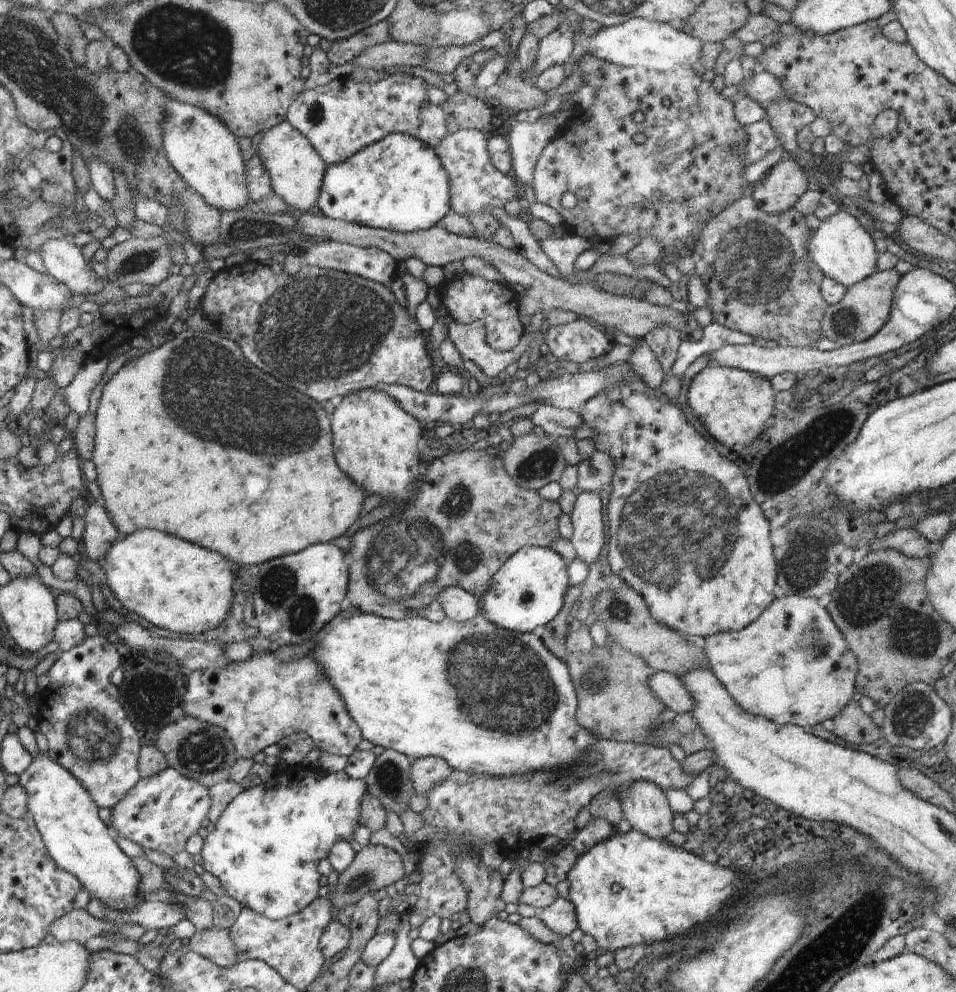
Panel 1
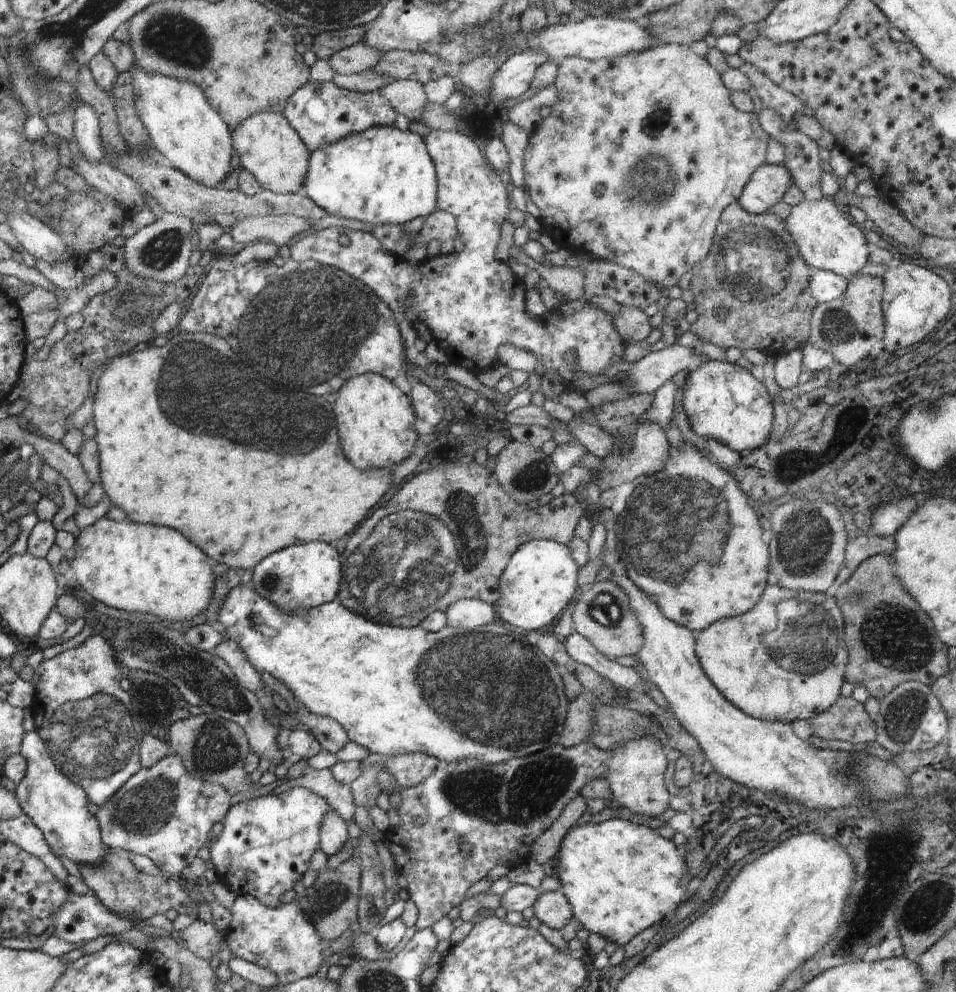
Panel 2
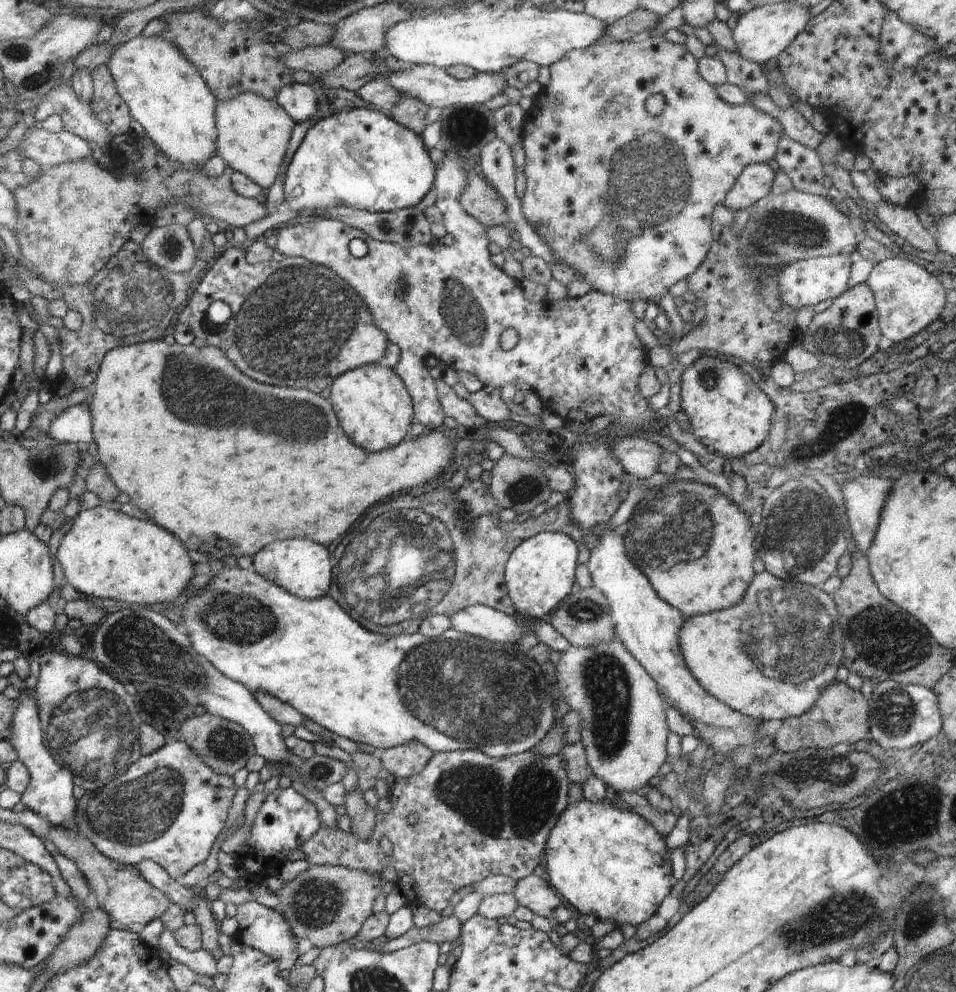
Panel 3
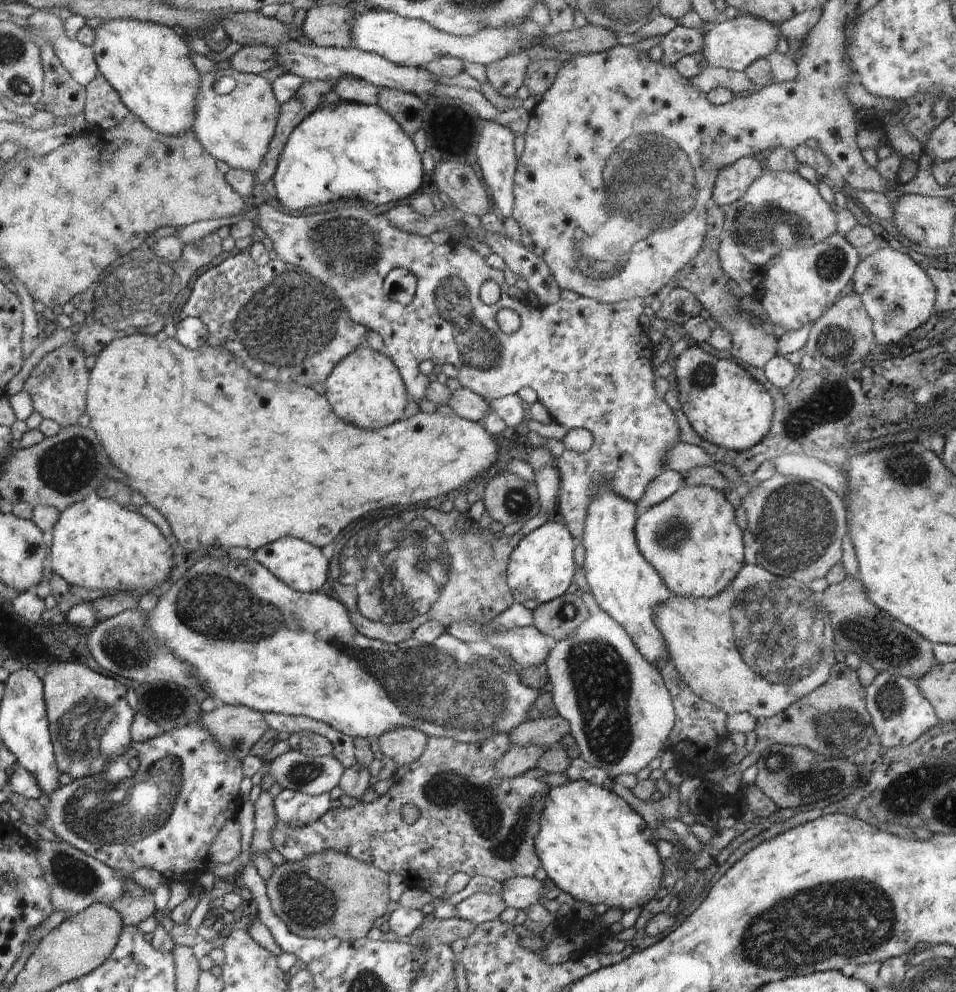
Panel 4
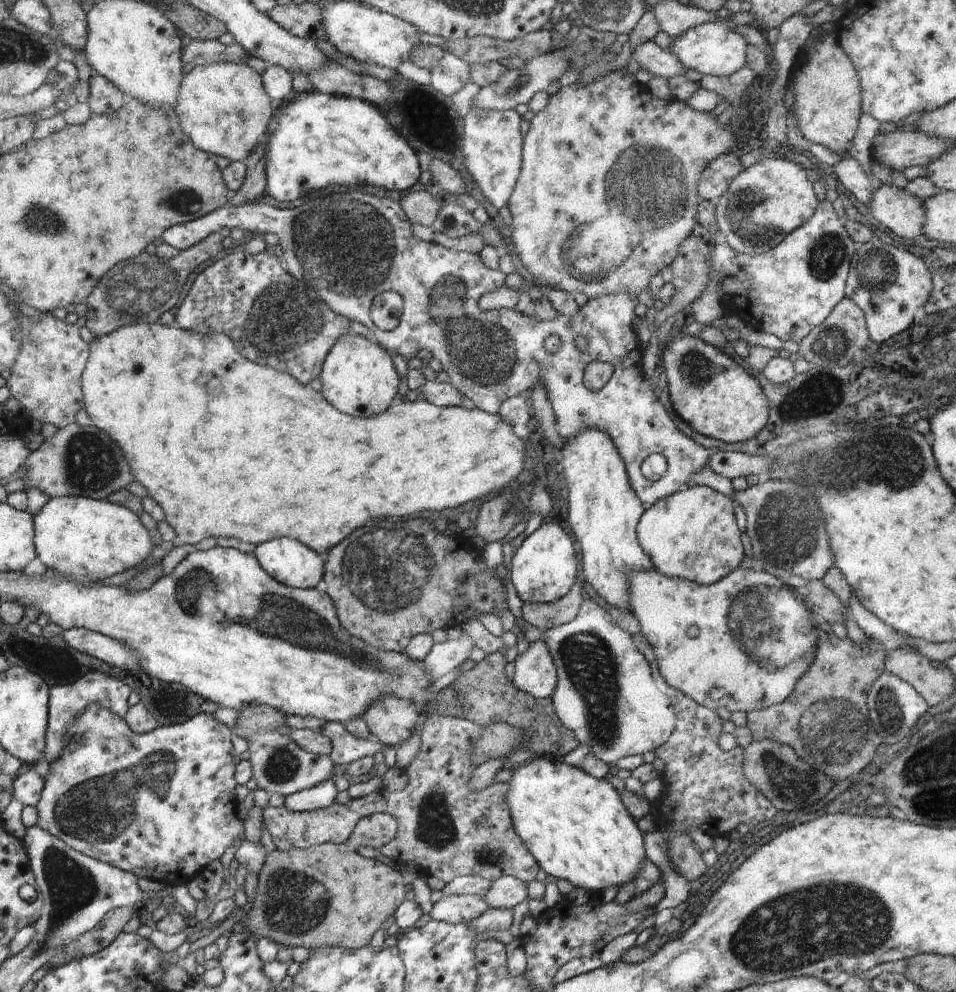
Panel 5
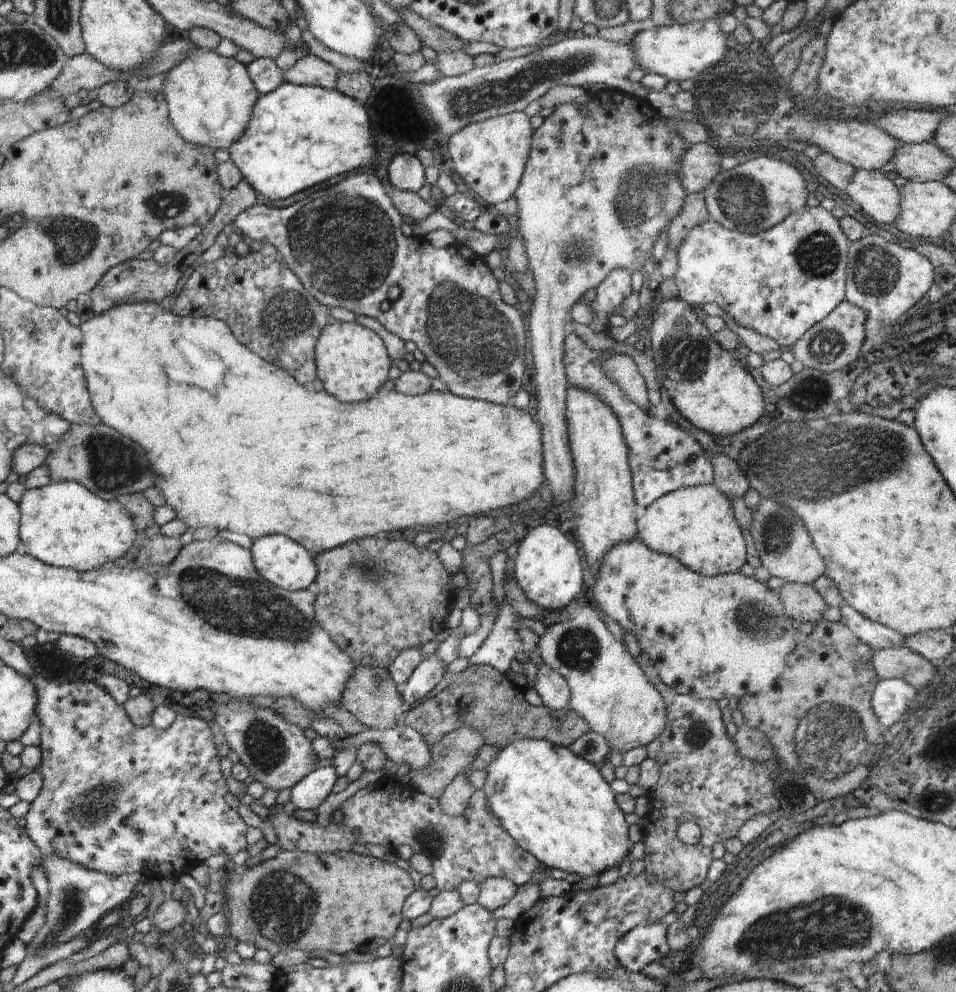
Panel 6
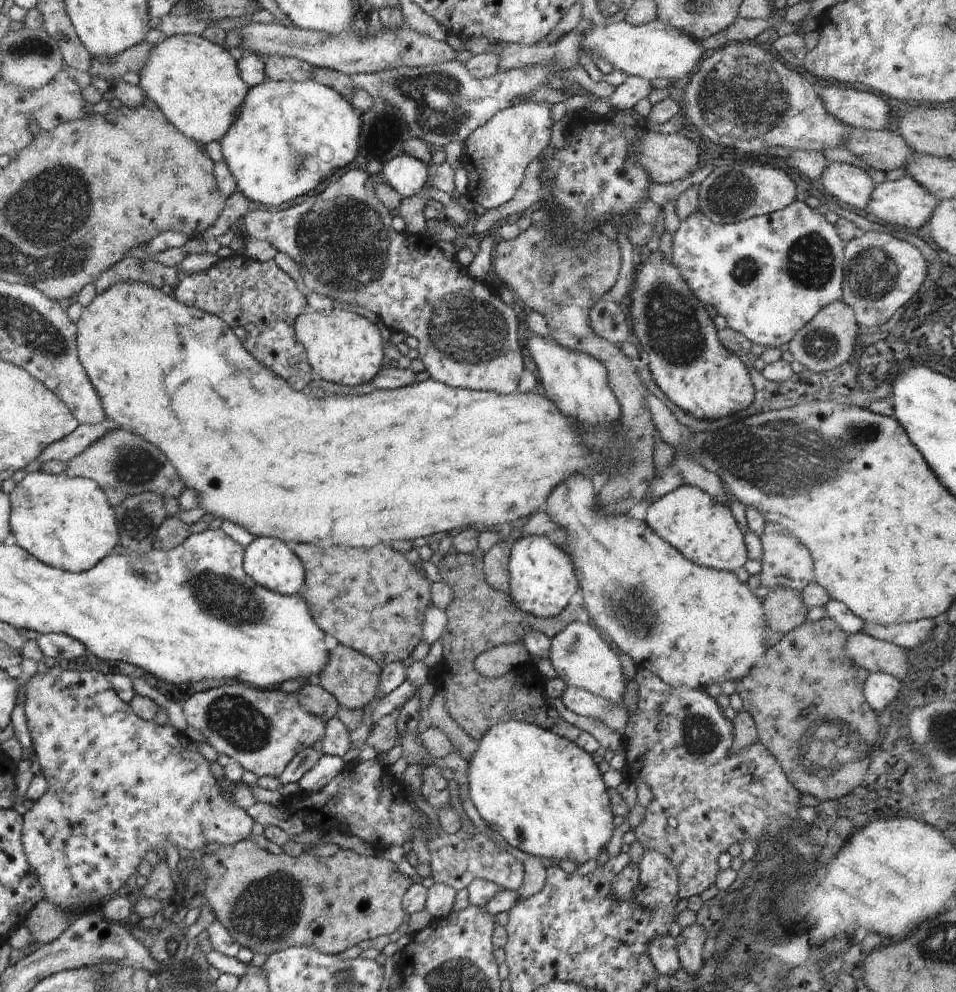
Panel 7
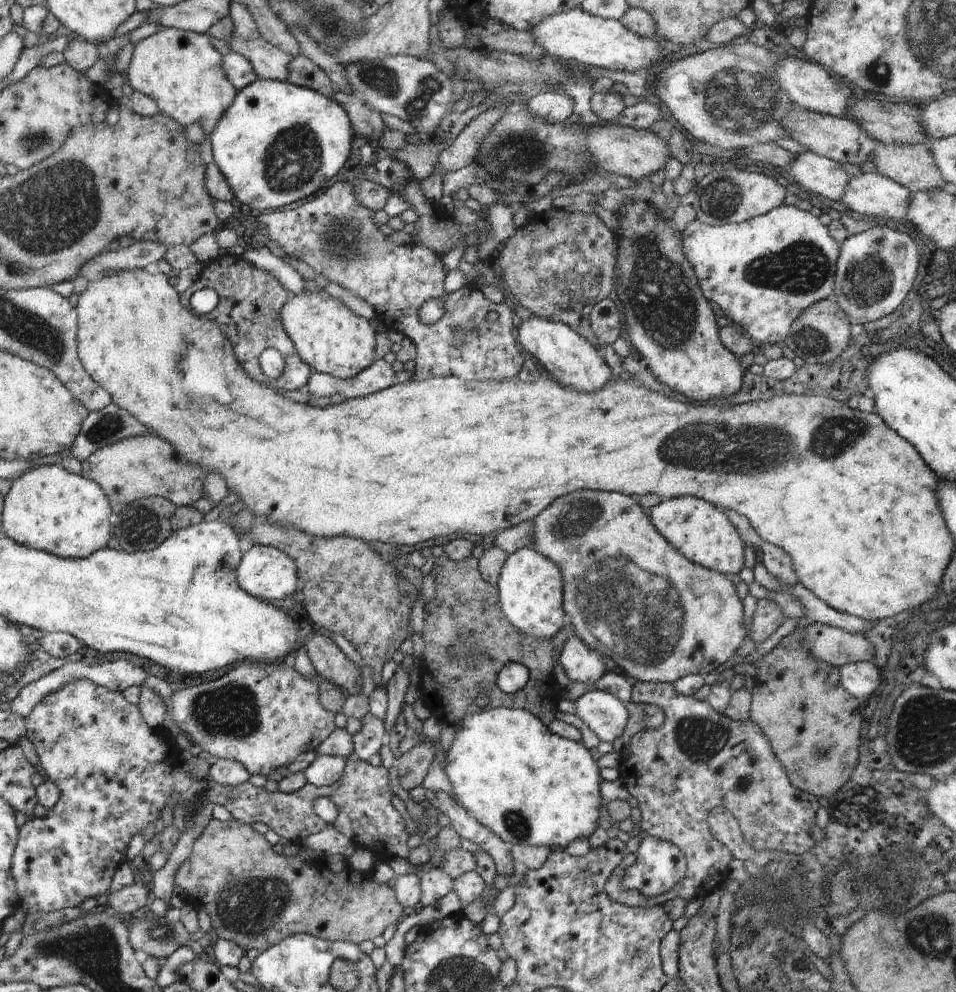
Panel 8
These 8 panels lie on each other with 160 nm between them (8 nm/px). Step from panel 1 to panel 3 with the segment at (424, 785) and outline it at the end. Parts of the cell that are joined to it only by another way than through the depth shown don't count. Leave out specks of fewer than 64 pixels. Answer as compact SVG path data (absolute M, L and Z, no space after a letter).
M412 742L386 749L378 756L384 770L393 774L396 780L406 781L426 768L427 762L433 757L433 752L419 742Z

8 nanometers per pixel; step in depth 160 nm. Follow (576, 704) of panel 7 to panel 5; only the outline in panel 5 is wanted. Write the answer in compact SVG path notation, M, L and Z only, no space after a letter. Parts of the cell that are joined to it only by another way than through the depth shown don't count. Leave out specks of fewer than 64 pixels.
M542 639L530 643L525 652L518 653L514 666L515 687L539 699L552 696L557 685L557 670Z

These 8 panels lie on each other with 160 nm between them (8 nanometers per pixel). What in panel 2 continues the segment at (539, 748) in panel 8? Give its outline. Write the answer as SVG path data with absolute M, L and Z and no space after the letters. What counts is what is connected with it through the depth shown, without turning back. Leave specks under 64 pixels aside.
M617 817L599 824L586 824L570 829L565 834L565 840L562 842L559 853L560 861L552 874L562 883L560 892L568 899L568 902L570 902L573 916L578 920L578 924L582 924L583 928L588 932L596 932L596 934L600 934L600 936L603 936L608 942L614 942L618 947L624 947L644 929L650 928L654 924L661 924L664 921L668 921L670 918L674 918L674 916L678 916L678 914L684 910L684 904L688 906L688 900L692 898L692 896L688 894L688 883L692 880L695 872L690 870L687 865L687 860L678 853L678 849L676 848L676 845L674 845L671 840L666 840L666 838L660 836L656 830Z

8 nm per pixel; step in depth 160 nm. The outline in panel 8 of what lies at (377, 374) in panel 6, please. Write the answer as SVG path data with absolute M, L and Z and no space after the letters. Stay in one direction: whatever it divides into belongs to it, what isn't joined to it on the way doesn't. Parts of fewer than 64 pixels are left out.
M319 288L318 293L311 293L310 291L305 290L301 295L293 295L292 298L290 298L290 300L282 307L280 316L282 326L284 327L286 334L288 334L288 336L290 337L290 340L292 340L292 342L294 343L298 354L302 357L302 360L314 371L333 376L337 379L351 379L352 377L355 377L359 372L362 372L364 369L372 366L372 363L375 361L377 331L374 328L374 324L364 317L361 317L360 315L354 313L340 299L328 295L328 293L326 293L322 288Z

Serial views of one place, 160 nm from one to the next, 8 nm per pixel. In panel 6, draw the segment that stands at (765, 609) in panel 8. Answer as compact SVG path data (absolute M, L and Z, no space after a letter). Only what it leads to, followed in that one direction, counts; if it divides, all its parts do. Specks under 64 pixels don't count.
M786 583L778 588L785 613L796 625L802 622L820 622L829 606L813 584Z

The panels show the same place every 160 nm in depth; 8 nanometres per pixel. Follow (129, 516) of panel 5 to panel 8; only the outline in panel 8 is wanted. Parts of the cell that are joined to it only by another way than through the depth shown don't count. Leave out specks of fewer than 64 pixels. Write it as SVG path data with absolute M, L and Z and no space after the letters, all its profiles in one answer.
M56 464L30 469L10 483L12 486L4 497L2 528L14 542L63 559L83 559L113 544L111 504L107 494L92 479L68 472Z

